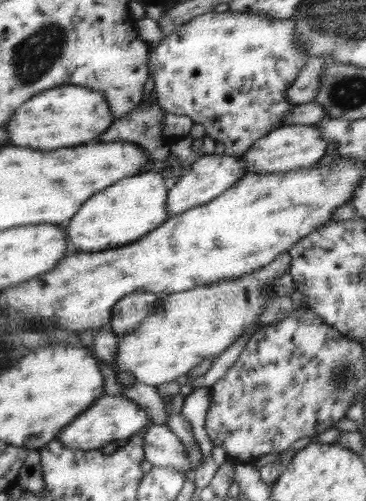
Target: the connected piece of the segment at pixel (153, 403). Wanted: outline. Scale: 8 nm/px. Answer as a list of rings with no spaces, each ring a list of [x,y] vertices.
[[[136,382],[129,387],[120,384],[120,387],[122,387],[124,397],[136,402],[150,414],[152,423],[168,425],[168,411],[166,411],[166,405],[164,405],[164,398],[158,394],[155,386]]]

